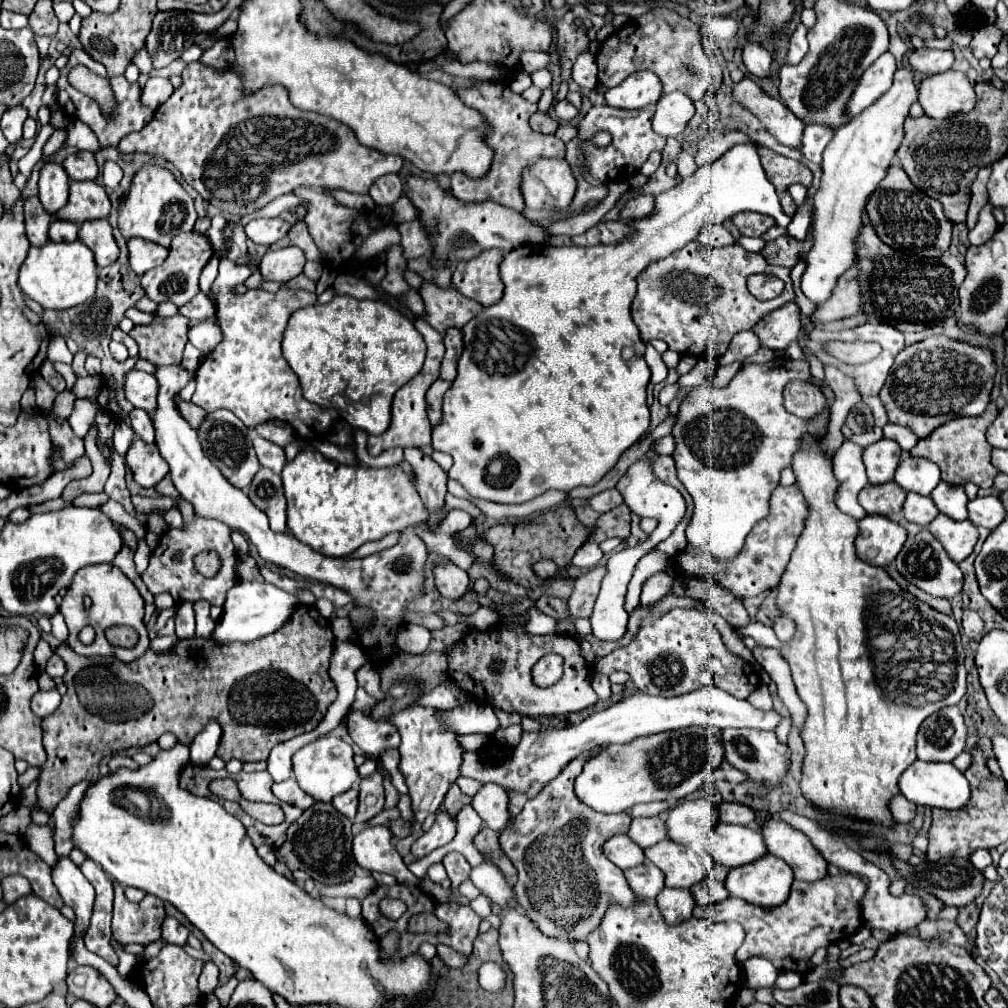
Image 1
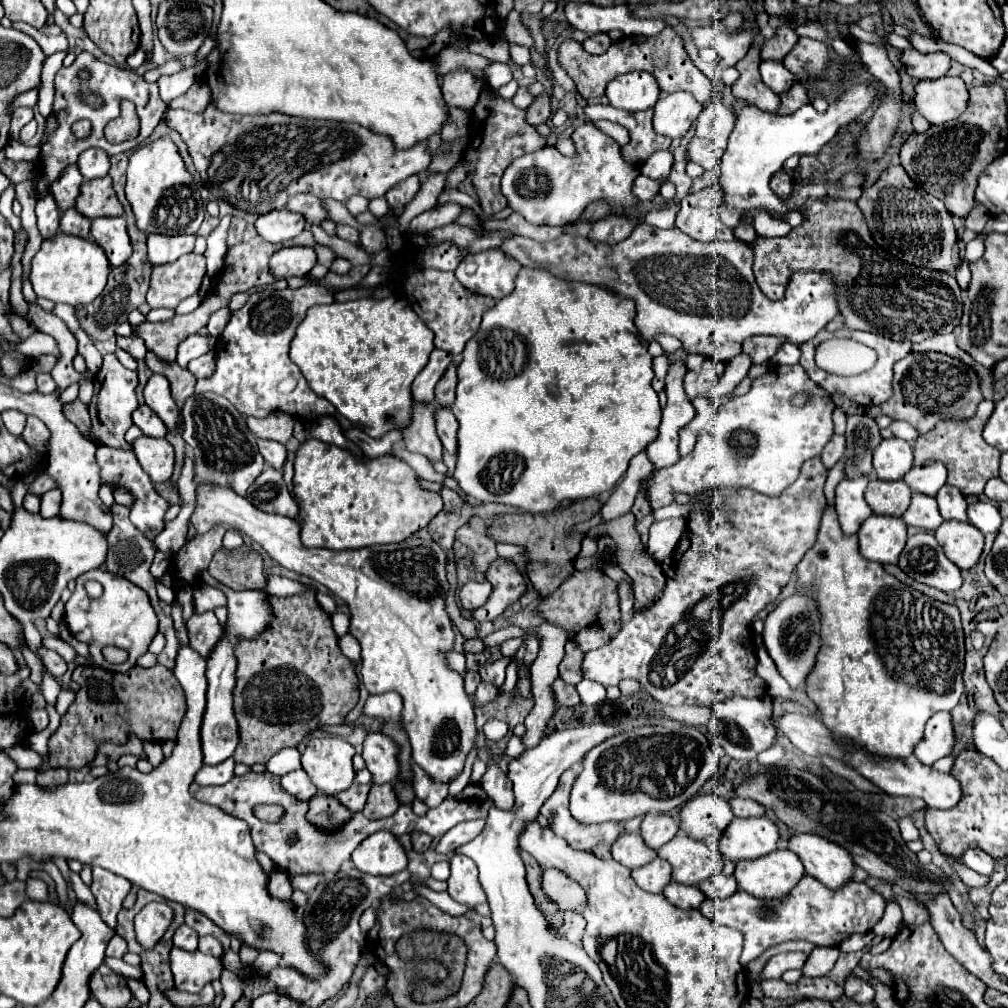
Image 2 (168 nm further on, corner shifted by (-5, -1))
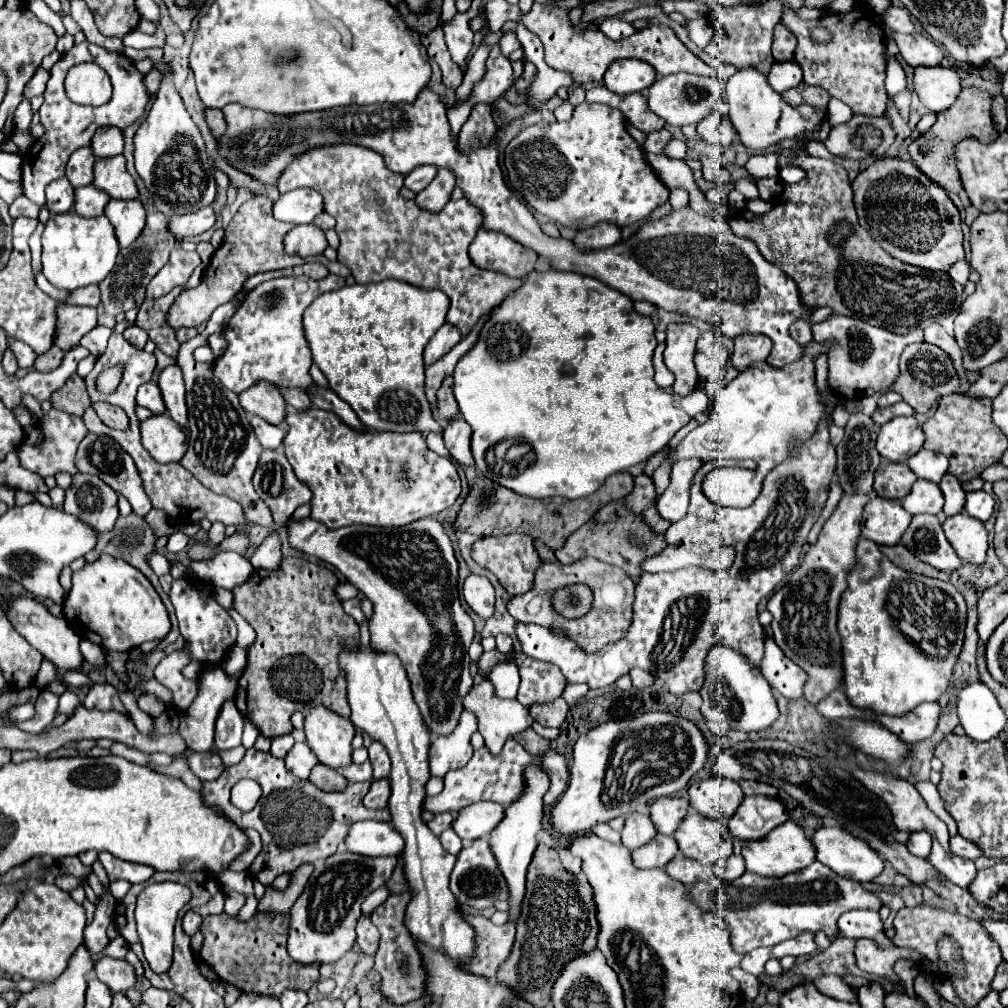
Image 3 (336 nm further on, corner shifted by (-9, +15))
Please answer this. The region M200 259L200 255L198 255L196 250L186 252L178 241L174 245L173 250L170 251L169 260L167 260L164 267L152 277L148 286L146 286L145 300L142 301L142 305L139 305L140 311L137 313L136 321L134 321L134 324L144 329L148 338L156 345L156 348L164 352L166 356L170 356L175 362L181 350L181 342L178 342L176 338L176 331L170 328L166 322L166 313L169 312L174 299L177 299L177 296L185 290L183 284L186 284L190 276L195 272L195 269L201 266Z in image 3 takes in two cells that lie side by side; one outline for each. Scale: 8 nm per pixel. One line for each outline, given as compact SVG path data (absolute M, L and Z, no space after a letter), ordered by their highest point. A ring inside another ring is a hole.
M178 241L170 251L169 260L146 286L145 299L158 299L176 286L186 284L195 269L201 266L200 259L196 250L186 252Z
M176 286L171 292L158 299L145 299L142 305L139 305L140 311L134 321L134 324L144 329L156 348L175 362L181 350L181 342L176 338L176 331L166 322L166 313L169 312L174 299L177 299L184 290L183 286Z

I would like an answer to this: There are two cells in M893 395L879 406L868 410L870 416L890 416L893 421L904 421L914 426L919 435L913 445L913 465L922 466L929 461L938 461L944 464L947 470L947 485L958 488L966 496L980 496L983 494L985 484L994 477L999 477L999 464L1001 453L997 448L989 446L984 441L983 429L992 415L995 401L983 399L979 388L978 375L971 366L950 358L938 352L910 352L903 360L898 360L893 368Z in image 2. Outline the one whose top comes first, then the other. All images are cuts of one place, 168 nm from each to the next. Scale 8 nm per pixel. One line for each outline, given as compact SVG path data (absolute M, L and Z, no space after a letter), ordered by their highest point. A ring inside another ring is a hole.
M910 352L898 360L893 368L893 395L879 406L868 410L870 416L890 416L893 421L904 421L914 426L919 435L932 430L939 420L965 420L974 416L982 402L978 375L971 366L938 352Z
M982 399L974 416L965 420L939 420L932 430L918 435L913 445L913 465L922 466L929 461L938 461L944 464L947 470L947 485L958 488L964 497L970 495L979 497L983 494L986 482L999 477L1001 453L997 448L989 446L983 437L984 425L992 415L994 405L993 399Z

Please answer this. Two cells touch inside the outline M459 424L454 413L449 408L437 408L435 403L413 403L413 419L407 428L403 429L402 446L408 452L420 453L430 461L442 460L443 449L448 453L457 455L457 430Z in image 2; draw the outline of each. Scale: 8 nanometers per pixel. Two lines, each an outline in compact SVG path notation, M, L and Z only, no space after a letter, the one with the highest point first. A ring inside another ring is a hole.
M413 403L413 419L403 429L402 446L408 452L420 453L430 461L442 460L443 447L437 434L435 403Z
M437 408L435 411L435 422L437 434L442 442L442 447L448 453L457 455L458 440L457 430L459 424L454 417L454 413L449 408Z

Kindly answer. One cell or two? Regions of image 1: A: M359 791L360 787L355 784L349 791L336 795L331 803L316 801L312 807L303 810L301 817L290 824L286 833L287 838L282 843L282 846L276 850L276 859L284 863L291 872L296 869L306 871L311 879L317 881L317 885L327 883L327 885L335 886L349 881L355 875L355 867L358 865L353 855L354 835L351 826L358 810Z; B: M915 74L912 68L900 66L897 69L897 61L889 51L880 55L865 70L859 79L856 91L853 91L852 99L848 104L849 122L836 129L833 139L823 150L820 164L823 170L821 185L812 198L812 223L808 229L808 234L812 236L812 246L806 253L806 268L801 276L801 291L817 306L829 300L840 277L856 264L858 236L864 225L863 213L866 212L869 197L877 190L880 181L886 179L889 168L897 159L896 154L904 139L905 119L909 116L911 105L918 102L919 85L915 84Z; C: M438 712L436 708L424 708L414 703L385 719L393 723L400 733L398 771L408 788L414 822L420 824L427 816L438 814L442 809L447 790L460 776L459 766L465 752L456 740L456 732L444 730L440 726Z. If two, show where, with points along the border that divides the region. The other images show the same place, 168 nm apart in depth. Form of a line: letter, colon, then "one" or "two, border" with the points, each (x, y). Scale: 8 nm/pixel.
A: two, border (330, 803), (341, 812), (352, 822)
B: two, border (897, 69), (893, 74), (890, 87), (850, 118)
C: one

